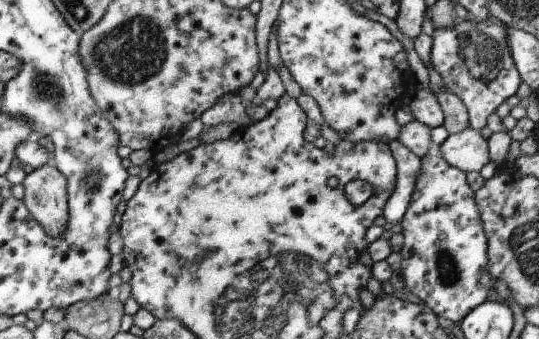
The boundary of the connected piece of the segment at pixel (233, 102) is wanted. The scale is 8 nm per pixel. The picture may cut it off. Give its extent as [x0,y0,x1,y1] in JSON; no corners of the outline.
[201,92,253,128]

